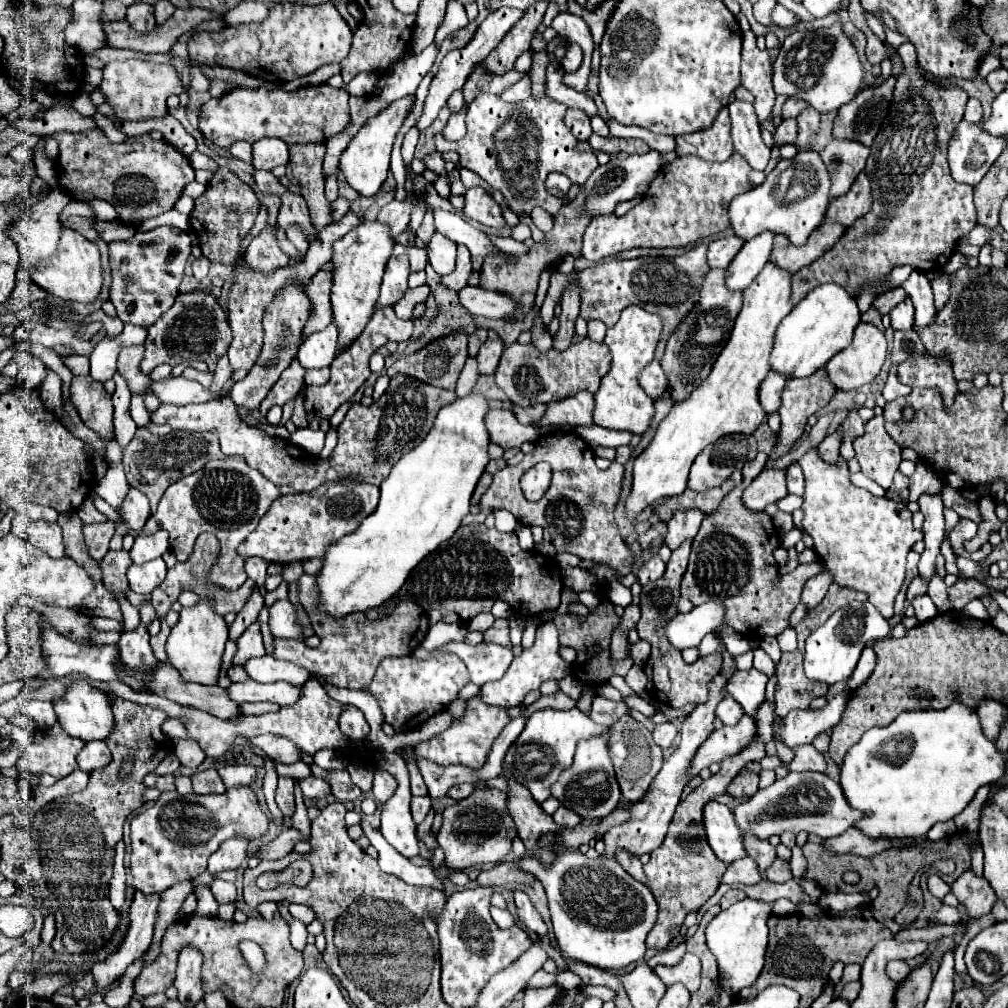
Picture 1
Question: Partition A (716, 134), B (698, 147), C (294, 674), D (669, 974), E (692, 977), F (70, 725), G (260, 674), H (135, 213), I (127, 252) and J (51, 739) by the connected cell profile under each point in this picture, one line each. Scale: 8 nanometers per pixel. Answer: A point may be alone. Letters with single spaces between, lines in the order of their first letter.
A B
C G
D E
F
H
I
J

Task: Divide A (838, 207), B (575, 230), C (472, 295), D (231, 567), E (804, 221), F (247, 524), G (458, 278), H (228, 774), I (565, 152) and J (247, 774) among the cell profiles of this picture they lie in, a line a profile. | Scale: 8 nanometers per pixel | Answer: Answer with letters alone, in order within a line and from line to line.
A
B
C
D F
E
G
H J
I

